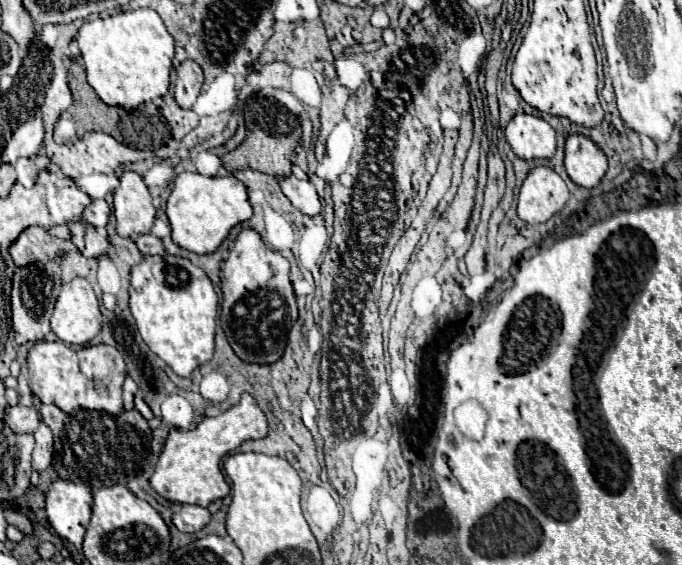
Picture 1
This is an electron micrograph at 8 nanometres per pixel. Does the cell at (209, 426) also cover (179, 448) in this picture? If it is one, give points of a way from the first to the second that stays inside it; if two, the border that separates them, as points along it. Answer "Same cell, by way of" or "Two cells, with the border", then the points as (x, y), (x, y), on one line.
Same cell, by way of (183, 449)

